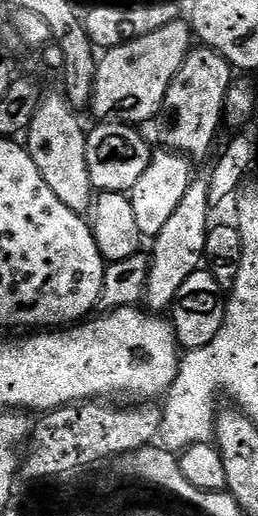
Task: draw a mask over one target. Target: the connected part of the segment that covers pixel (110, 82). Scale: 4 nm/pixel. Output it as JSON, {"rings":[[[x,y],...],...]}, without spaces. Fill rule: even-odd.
{"rings":[[[179,19],[160,27],[160,31],[152,31],[152,35],[105,50],[94,80],[92,110],[97,120],[135,127],[142,127],[145,121],[153,122],[161,114],[164,95],[191,48],[192,30],[185,20]]]}

